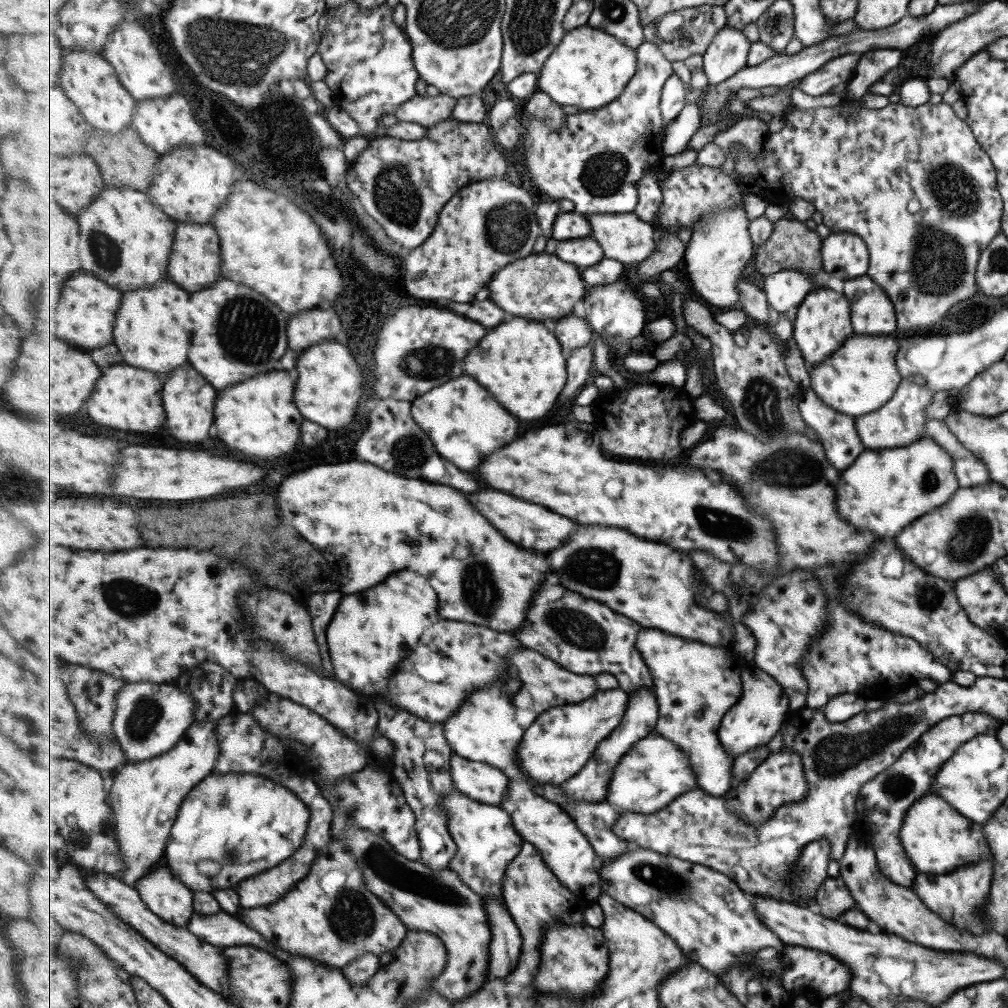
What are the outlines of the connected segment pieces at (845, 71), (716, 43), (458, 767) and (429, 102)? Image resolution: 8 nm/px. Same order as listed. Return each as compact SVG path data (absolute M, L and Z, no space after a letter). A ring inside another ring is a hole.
M849 53L828 60L817 70L801 80L798 88L811 97L825 95L842 87L853 76L853 70L860 54Z
M731 26L723 28L704 54L704 68L710 85L719 85L745 68L751 45L753 42L749 42L743 30Z
M454 753L451 758L451 775L456 788L473 800L501 807L511 779L503 770L474 761Z
M444 93L433 97L417 95L397 108L394 114L401 121L417 122L417 124L422 124L429 129L431 126L454 116L457 102L458 99Z

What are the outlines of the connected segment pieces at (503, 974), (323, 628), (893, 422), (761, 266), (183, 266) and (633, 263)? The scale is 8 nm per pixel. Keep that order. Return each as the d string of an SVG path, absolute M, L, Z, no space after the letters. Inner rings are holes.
M483 896L483 906L488 910L494 930L489 975L497 984L516 970L522 954L523 938L505 900L497 896Z
M327 592L327 594L315 594L311 598L311 616L315 620L315 638L319 640L321 656L325 660L325 666L333 674L333 666L329 660L329 648L327 648L327 628L333 620L333 614L341 602L341 592Z
M904 373L903 378L899 381L895 393L891 398L867 415L861 415L853 418L855 428L857 428L858 438L865 448L898 448L906 447L913 442L918 441L924 432L925 422L925 406L931 402L931 389L927 389L925 385L917 385L912 383L909 374Z
M781 218L774 223L774 231L771 238L767 240L765 245L758 246L756 249L755 265L757 271L766 277L769 274L783 272L783 270L797 270L797 272L805 272L812 278L812 282L818 282L815 287L824 287L825 282L821 278L817 278L819 270L821 270L821 259L819 258L819 246L821 238L815 234L813 230L807 230L805 222L794 219Z
M178 222L175 234L174 252L171 253L169 274L177 284L189 292L201 292L211 284L224 278L222 271L223 257L221 238L217 228L197 222Z
M637 213L618 214L589 214L587 215L593 238L603 248L605 256L613 260L619 260L631 267L640 267L651 254L655 254L658 248L658 229L653 228L651 223L639 218Z

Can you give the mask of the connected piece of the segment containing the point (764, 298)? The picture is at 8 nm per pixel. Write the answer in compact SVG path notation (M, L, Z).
M747 277L739 278L739 293L741 293L740 308L747 317L753 319L757 324L770 325L771 314L768 296L764 289L759 289L757 286L746 282Z

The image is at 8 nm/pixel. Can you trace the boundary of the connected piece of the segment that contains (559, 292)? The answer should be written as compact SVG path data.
M544 250L542 252L529 256L527 260L517 260L511 268L499 272L499 276L495 276L495 284L491 284L491 296L499 306L515 316L527 320L561 320L573 310L580 310L575 306L585 298L589 288L585 286L578 267Z

